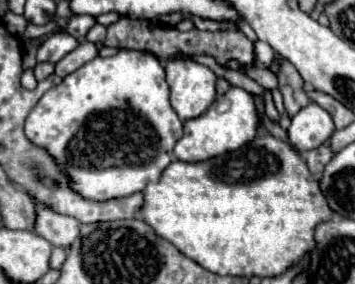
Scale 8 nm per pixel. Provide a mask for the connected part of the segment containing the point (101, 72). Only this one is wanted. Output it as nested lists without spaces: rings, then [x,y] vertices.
[[[122,49],[120,53],[112,55],[112,57],[94,57],[92,61],[88,61],[86,65],[82,65],[80,69],[76,69],[74,73],[66,75],[64,81],[56,87],[52,87],[50,91],[46,91],[40,101],[36,103],[36,107],[30,111],[28,119],[26,119],[26,135],[28,139],[32,139],[32,143],[48,149],[48,153],[60,163],[60,167],[64,167],[64,171],[68,171],[70,179],[72,179],[72,189],[76,193],[80,193],[86,199],[96,199],[96,201],[104,201],[104,199],[114,199],[114,197],[124,197],[124,195],[132,195],[138,191],[144,191],[144,187],[152,181],[152,179],[160,179],[160,171],[164,171],[164,167],[168,167],[168,163],[172,163],[174,159],[174,145],[176,145],[176,133],[182,133],[182,123],[178,119],[178,115],[172,111],[170,107],[170,89],[166,83],[166,75],[164,69],[160,65],[160,61],[146,51],[130,51],[130,49]]]

